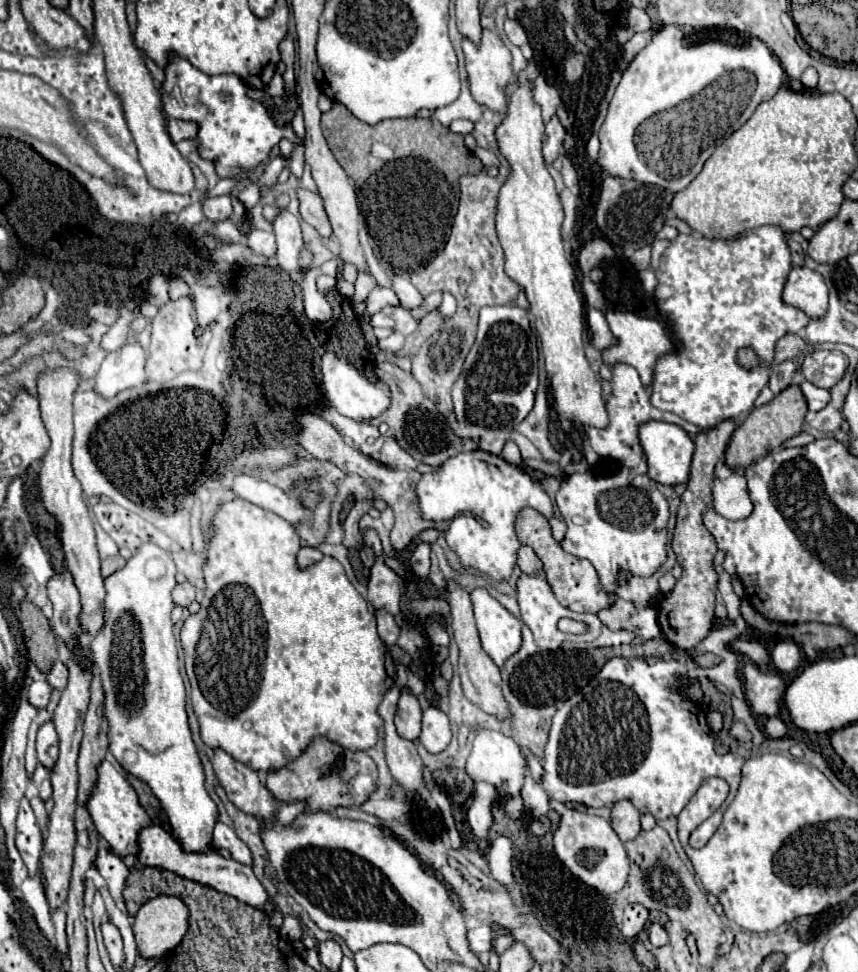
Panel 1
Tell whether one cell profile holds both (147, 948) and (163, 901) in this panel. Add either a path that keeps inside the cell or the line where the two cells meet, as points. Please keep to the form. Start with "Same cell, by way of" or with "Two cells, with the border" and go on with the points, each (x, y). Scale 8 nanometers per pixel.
Same cell, by way of (153, 925)

